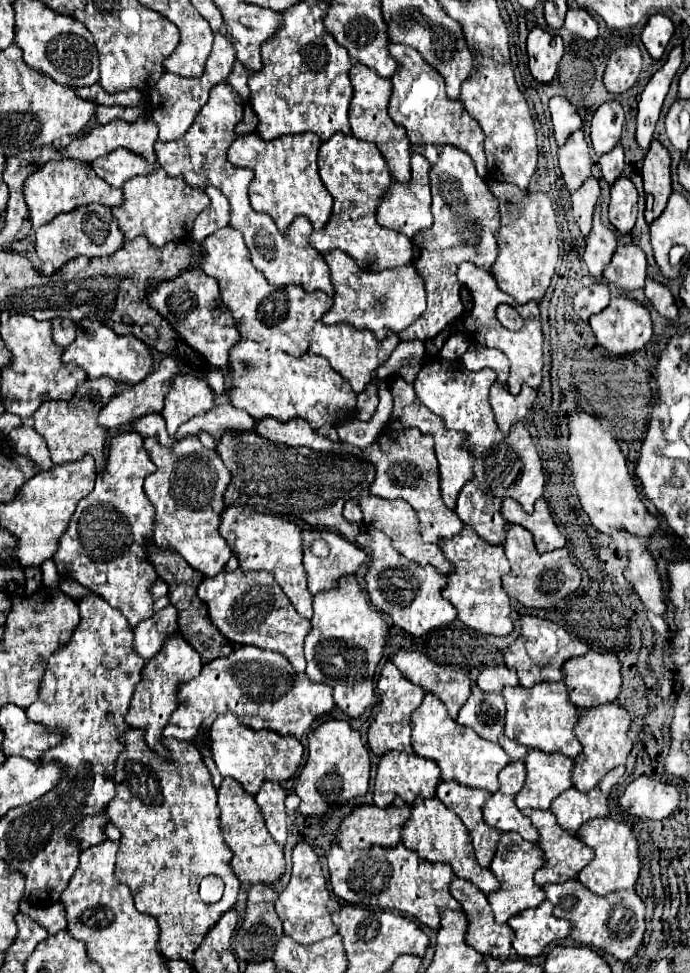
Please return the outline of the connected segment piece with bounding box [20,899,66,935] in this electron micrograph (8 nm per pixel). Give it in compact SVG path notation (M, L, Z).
M20 901L20 911L34 919L40 927L46 927L48 935L56 935L60 929L66 929L66 917L62 903L54 903L48 907L32 907L28 901Z

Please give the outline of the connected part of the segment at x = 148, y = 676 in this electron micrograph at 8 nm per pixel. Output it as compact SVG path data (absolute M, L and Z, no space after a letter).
M174 633L170 635L170 639L166 639L166 643L162 645L162 649L158 651L158 655L154 655L142 669L142 681L136 687L134 699L130 703L130 709L126 713L126 723L130 727L138 727L144 729L144 739L146 743L158 751L158 755L166 757L168 753L164 751L162 745L162 729L166 727L170 715L174 713L174 709L178 707L178 699L176 699L176 689L180 683L194 679L202 669L200 663L200 655L196 653L194 647L190 647L190 643L186 643L186 639L182 637L182 633Z

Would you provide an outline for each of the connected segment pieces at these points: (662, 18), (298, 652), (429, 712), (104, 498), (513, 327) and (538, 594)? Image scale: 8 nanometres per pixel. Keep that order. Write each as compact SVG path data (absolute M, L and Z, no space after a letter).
M654 15L642 31L642 43L652 55L652 59L660 59L674 35L674 23L666 15Z
M266 571L242 573L218 573L214 579L204 579L198 585L198 597L206 603L208 615L218 627L218 631L238 645L254 645L260 649L270 649L282 653L294 667L296 673L306 669L304 659L304 637L310 629L310 621L302 619L294 605L284 595L282 587Z
M426 693L422 705L412 711L412 747L416 755L438 763L442 781L458 781L468 787L486 789L490 793L498 791L498 773L510 763L510 757L502 751L502 747L482 739L470 727L458 725L454 719L450 719L444 703L430 693Z
M136 431L116 435L108 445L106 467L98 473L94 491L78 503L66 533L60 539L60 547L52 557L60 577L72 577L98 593L126 615L130 627L154 613L150 585L158 575L144 553L146 539L152 539L154 507L142 493L144 479L154 471L156 467L144 449L142 435Z
M498 305L496 317L498 317L498 321L500 321L506 329L510 329L510 331L518 331L518 329L522 327L522 317L520 317L518 311L516 311L514 307L510 307L510 305Z
M508 523L506 525L506 539L502 543L504 553L510 561L512 571L502 577L502 587L508 593L510 599L516 599L524 607L534 609L548 609L568 593L576 591L580 585L580 571L572 563L570 557L566 557L566 549L554 549L550 553L540 555L534 547L534 539L530 531L526 531L522 525Z

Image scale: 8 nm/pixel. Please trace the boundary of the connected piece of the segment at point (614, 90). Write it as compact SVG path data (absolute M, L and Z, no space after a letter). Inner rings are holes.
M636 45L620 47L612 51L606 73L604 73L604 85L612 95L626 93L638 79L642 67L642 55Z

